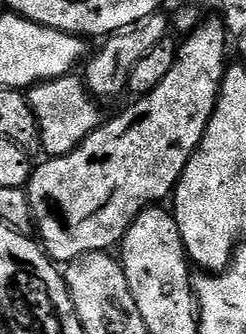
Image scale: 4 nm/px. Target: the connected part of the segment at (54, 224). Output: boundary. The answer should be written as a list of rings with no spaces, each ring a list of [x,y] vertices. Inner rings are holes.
[[[203,18],[183,39],[186,40],[181,40],[178,59],[168,72],[168,77],[164,77],[164,81],[160,81],[152,93],[135,98],[134,104],[127,111],[120,112],[115,119],[107,118],[80,146],[72,149],[72,153],[47,158],[47,163],[39,167],[37,164],[31,170],[28,194],[36,231],[46,254],[55,264],[65,265],[84,253],[109,252],[117,248],[132,221],[136,221],[145,207],[161,204],[171,198],[192,153],[204,137],[204,129],[208,129],[208,121],[218,104],[222,78],[228,66],[228,36],[226,24],[221,18]]]

